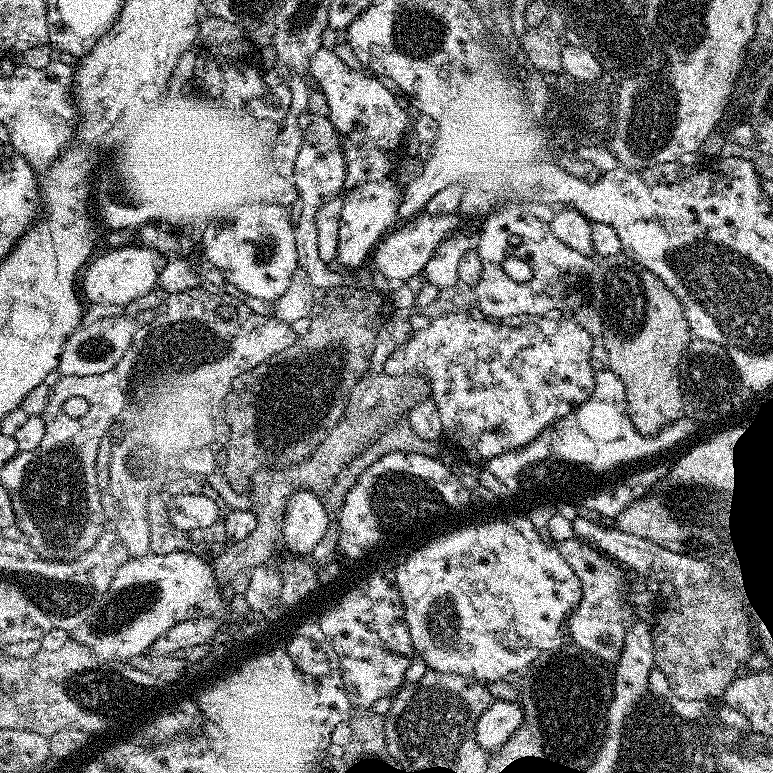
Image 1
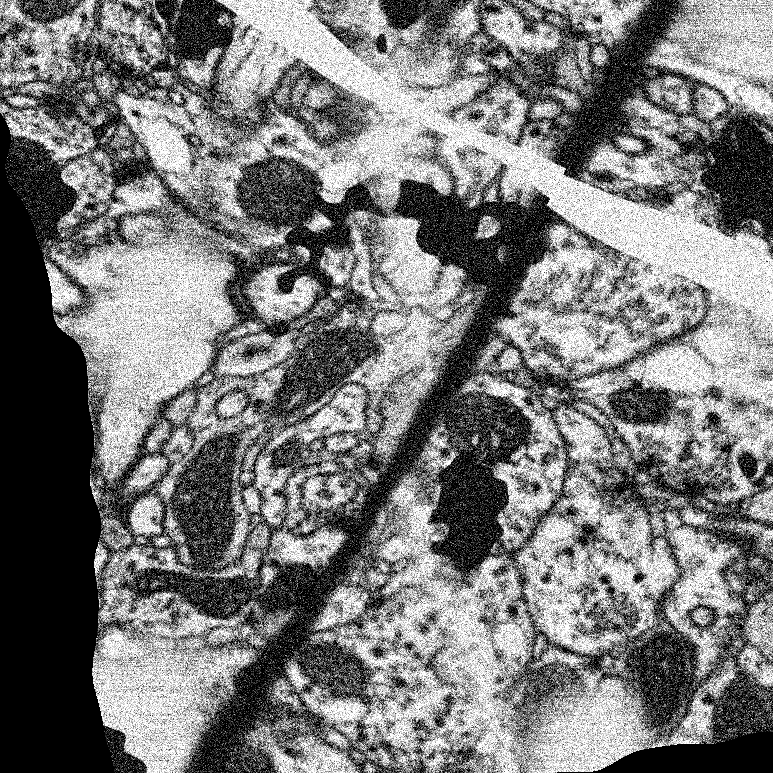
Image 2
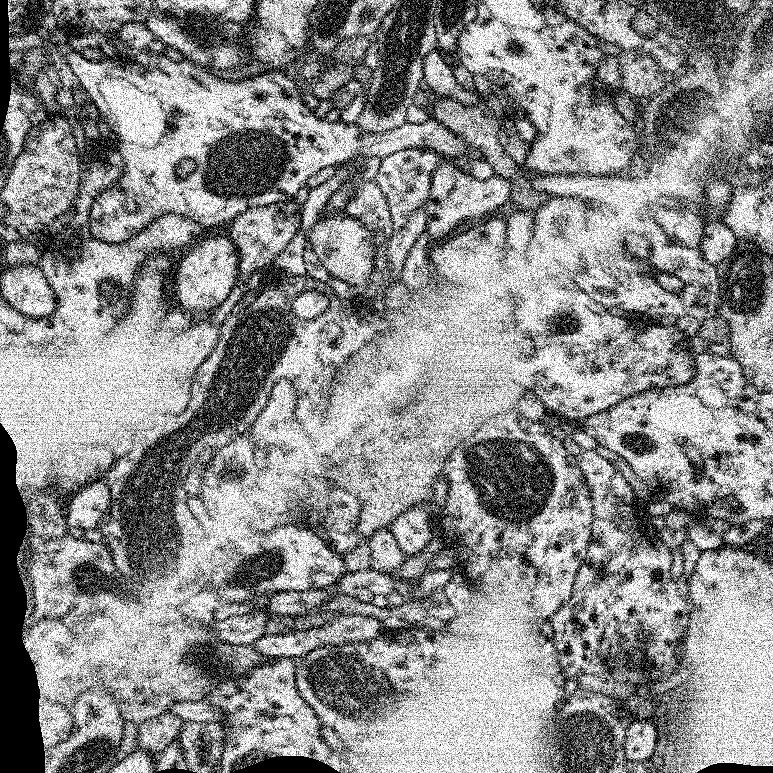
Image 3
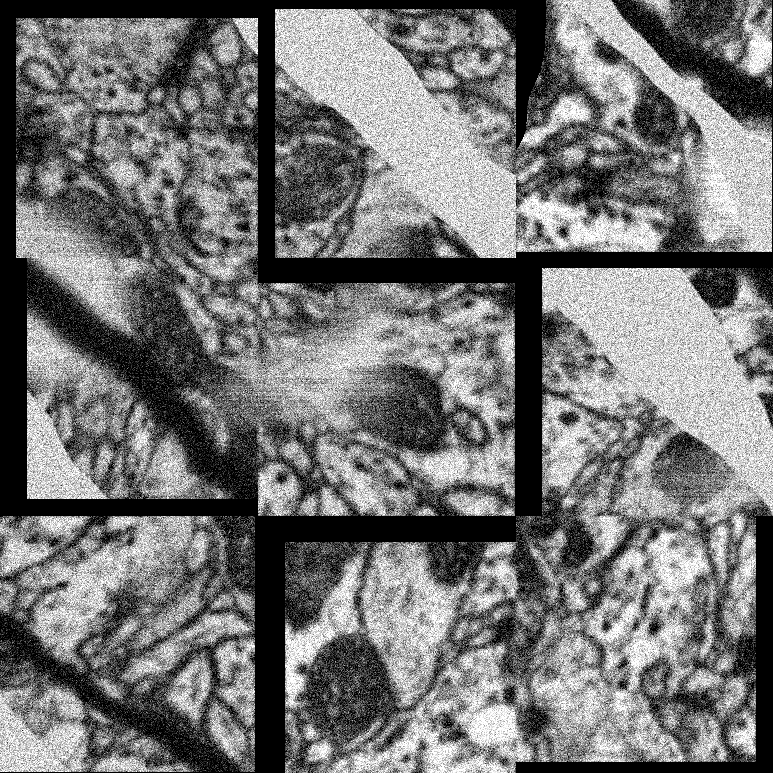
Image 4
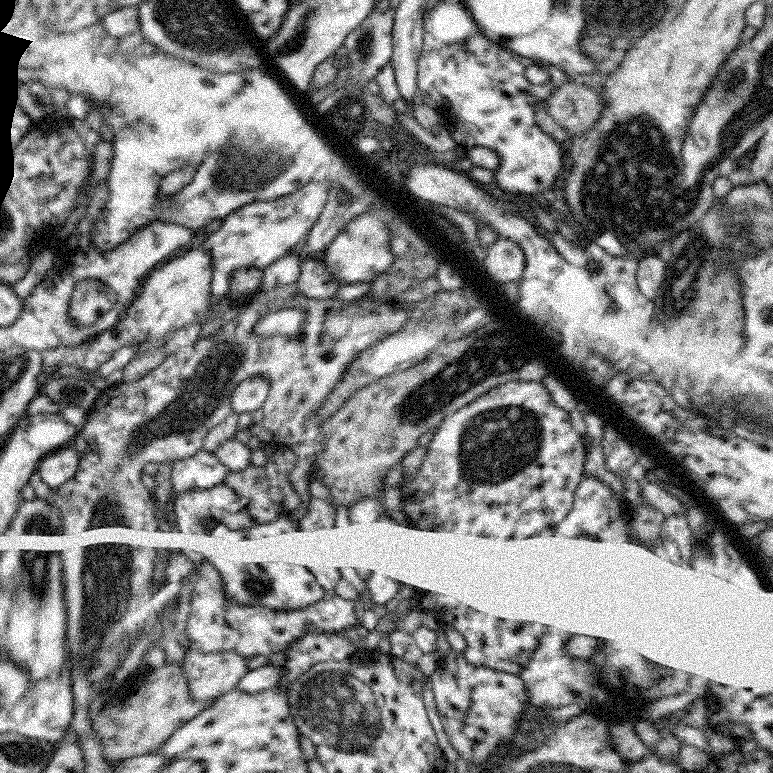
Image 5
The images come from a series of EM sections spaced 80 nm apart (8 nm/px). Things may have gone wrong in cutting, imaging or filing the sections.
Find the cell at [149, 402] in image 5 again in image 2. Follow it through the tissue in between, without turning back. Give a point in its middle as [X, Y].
[204, 509]

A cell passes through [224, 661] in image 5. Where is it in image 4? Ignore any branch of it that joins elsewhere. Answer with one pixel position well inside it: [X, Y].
[468, 64]

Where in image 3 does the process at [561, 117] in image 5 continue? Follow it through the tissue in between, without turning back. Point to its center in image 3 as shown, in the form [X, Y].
[642, 77]

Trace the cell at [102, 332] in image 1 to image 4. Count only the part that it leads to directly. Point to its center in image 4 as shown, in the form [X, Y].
[229, 310]

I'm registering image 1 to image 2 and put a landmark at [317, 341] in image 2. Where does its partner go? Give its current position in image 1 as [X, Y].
[147, 338]

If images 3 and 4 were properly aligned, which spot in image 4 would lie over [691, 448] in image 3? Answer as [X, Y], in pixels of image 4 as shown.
[485, 767]

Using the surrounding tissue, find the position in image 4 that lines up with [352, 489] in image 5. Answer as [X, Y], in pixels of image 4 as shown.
[115, 407]

